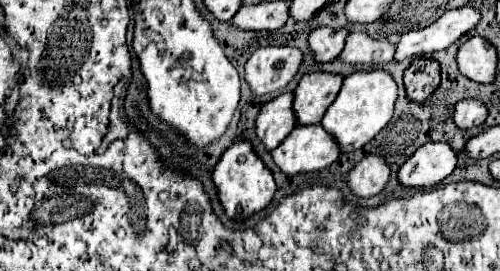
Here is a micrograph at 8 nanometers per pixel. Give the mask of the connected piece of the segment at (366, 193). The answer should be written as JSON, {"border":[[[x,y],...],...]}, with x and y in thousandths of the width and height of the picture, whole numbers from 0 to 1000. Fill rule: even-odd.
{"border":[[[736,572],[700,638],[696,683],[716,727],[744,727],[760,712],[780,661],[780,616],[768,579]]]}

